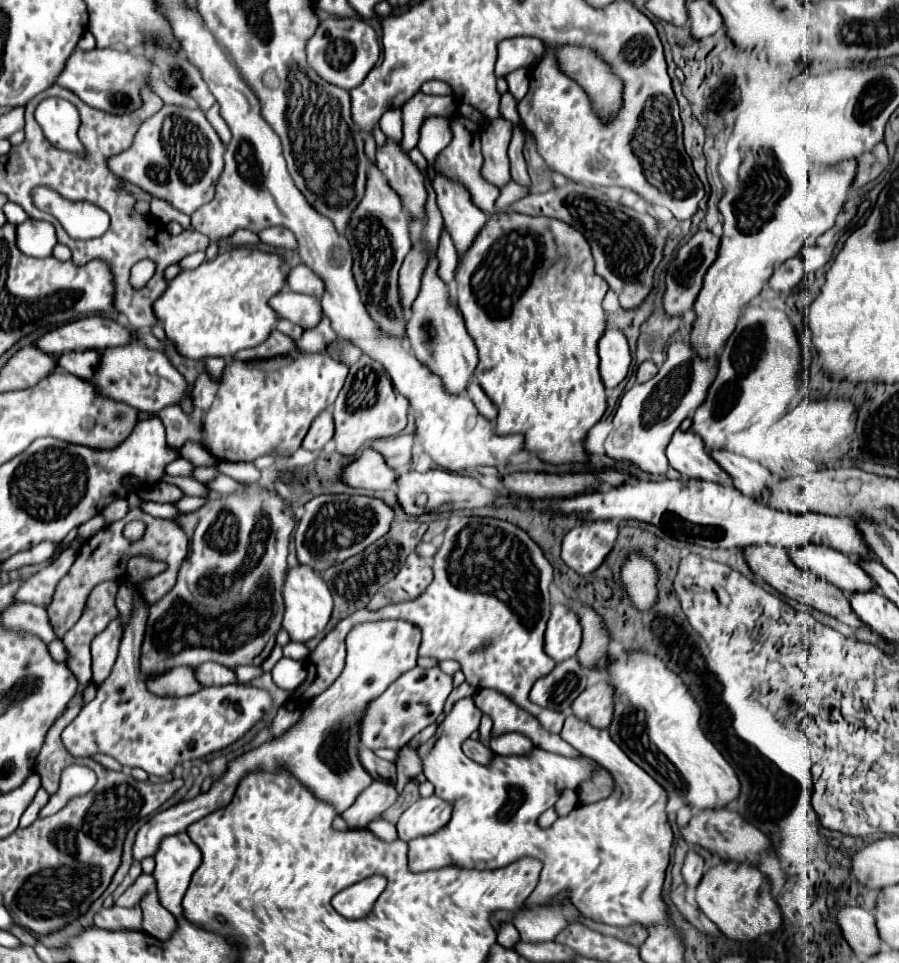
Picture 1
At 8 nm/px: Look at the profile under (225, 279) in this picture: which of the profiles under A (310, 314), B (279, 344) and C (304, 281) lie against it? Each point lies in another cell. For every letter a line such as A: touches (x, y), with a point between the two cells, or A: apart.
A: touches (270, 306)
B: touches (254, 346)
C: touches (285, 281)

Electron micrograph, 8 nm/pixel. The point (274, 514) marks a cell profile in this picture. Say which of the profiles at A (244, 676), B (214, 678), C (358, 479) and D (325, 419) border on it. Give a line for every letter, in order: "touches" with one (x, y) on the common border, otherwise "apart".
A: touches (246, 664)
B: touches (215, 662)
C: apart
D: apart

